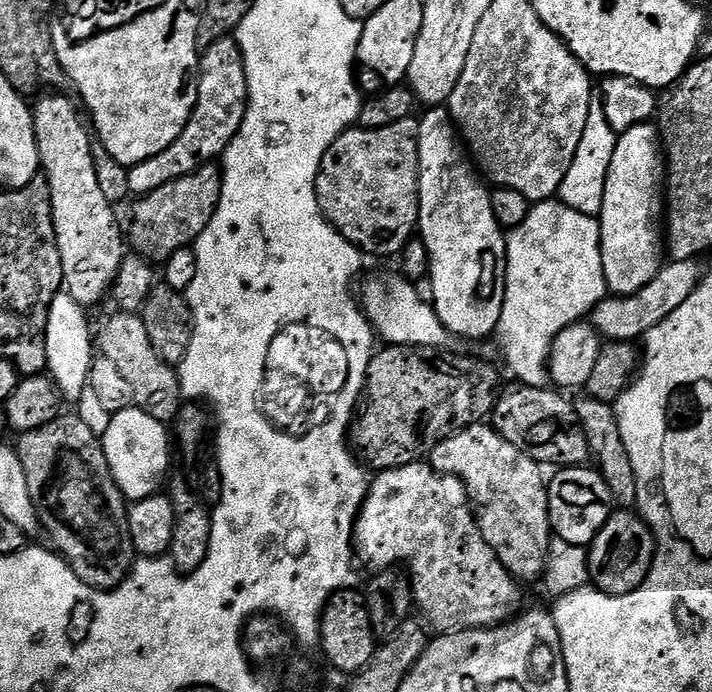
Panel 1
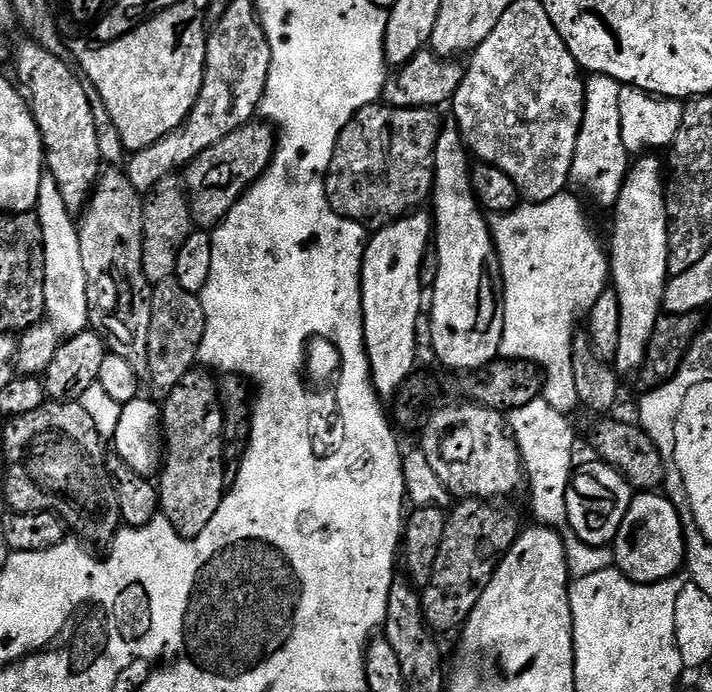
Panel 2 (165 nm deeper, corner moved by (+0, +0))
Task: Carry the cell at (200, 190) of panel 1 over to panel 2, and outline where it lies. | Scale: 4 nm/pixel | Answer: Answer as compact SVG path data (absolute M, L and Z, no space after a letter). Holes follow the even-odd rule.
M249 122L234 130L216 145L202 150L191 164L187 165L182 180L186 185L193 221L201 229L212 230L221 224L240 197L271 166L277 145L277 133L273 125L267 122L256 123Z

